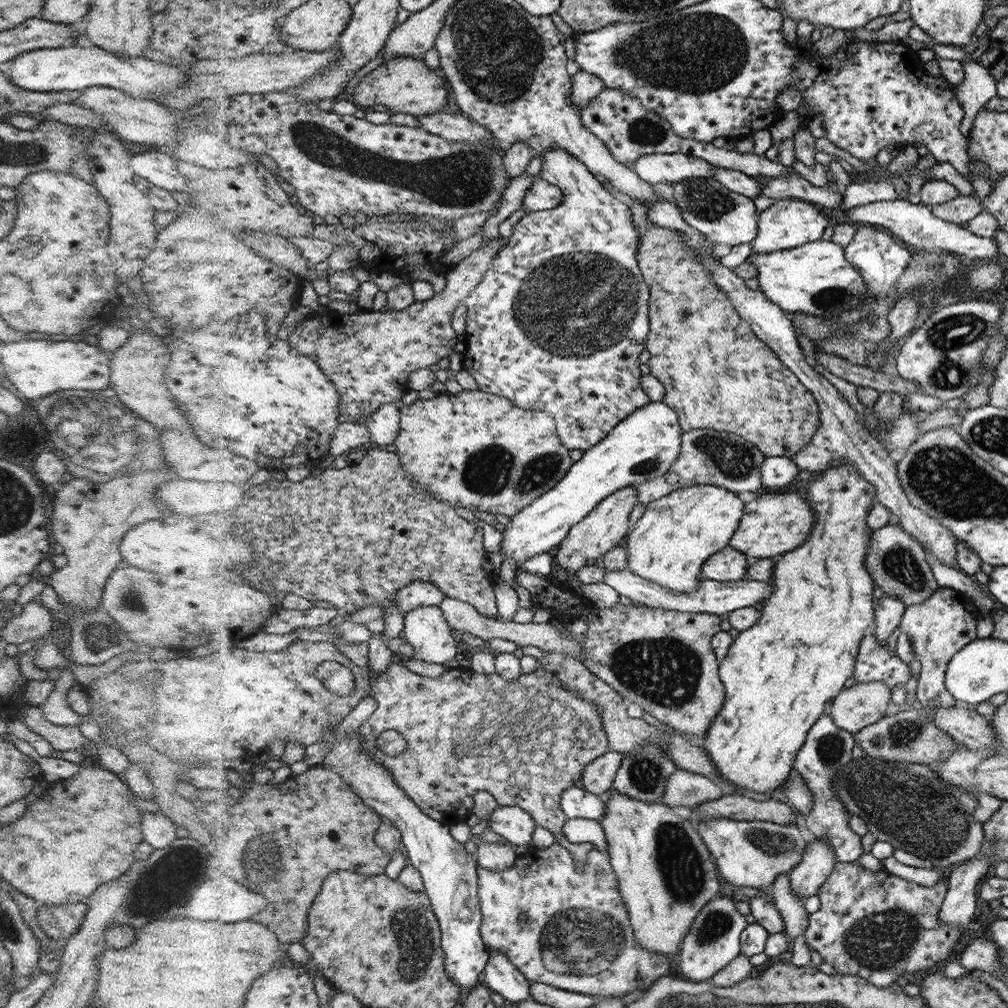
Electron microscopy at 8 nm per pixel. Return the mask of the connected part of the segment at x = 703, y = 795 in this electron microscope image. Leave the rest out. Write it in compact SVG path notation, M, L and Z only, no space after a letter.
M676 770L667 779L662 802L668 806L697 806L707 800L716 800L727 793L706 776L689 771Z

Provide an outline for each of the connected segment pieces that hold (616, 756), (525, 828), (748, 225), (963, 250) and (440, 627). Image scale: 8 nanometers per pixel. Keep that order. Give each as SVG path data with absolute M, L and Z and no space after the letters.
M608 752L595 758L586 766L578 784L592 794L600 796L603 792L613 789L615 777L623 764L624 753Z
M519 806L499 807L491 812L489 826L504 841L516 846L530 847L534 829L538 826L534 817Z
M710 177L687 178L672 186L672 200L682 212L683 219L691 228L701 233L712 244L738 246L755 241L758 237L756 206L747 195L728 190L722 182Z
M882 200L869 202L854 208L843 208L852 223L856 226L871 225L888 230L889 234L896 234L905 245L916 250L942 249L950 250L956 255L963 256L967 261L1004 261L994 238L981 238L972 231L962 228L959 223L948 222L937 216L929 205L913 204L906 200Z
M439 605L421 606L405 619L405 639L413 644L415 658L445 664L456 664L458 640L452 634L452 625Z

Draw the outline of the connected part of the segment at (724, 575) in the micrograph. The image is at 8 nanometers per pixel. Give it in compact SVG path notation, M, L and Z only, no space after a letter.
M731 546L719 550L702 566L704 578L718 582L744 580L752 560Z

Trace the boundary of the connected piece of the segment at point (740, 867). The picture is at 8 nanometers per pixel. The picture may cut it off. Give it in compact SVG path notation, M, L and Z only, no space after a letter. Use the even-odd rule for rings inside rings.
M718 817L715 819L706 819L705 822L698 823L695 826L700 835L703 835L704 843L708 850L712 852L712 857L716 858L721 877L725 882L734 886L751 886L762 891L769 891L770 886L782 876L790 872L796 865L802 861L804 853L807 852L808 845L811 844L809 834L804 830L801 824L776 824L775 822L762 821L737 821Z

